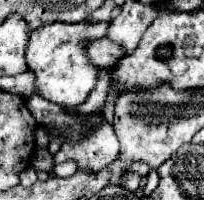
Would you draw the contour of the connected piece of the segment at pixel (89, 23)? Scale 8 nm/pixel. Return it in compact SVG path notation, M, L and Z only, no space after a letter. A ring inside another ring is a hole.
M92 16L76 22L76 24L64 24L64 22L52 22L48 26L42 26L42 28L36 28L30 32L30 38L28 38L28 50L26 50L26 64L28 64L28 70L36 74L36 80L34 80L34 92L32 94L38 94L38 96L44 96L46 100L54 102L54 104L60 104L60 106L66 106L66 108L78 108L80 104L84 104L84 100L88 98L88 94L92 92L92 88L96 86L96 76L98 76L98 66L94 66L88 56L86 56L86 46L94 40L100 40L106 36L108 32L108 24L110 20L106 22L100 22L100 20L94 20Z

